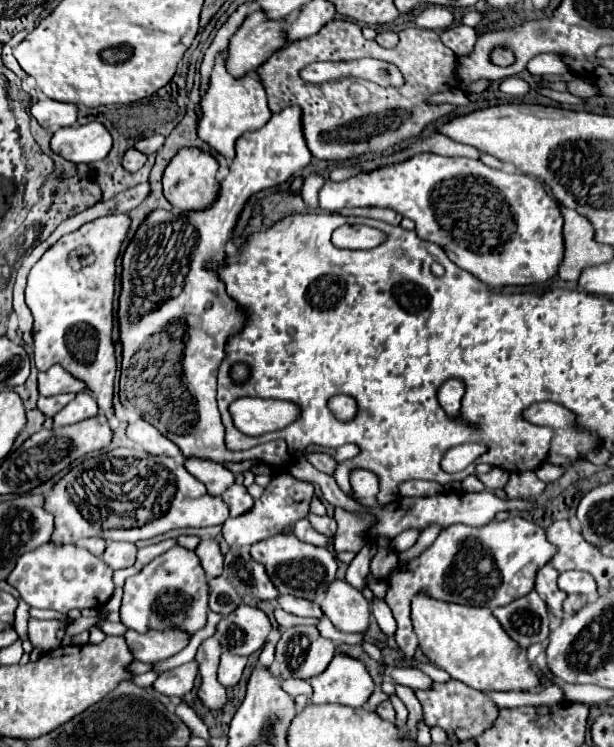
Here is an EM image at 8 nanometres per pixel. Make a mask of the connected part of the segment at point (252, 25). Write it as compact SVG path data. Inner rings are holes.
M260 11L244 19L226 47L226 71L232 77L244 77L268 61L276 49L284 47L284 23L264 23Z

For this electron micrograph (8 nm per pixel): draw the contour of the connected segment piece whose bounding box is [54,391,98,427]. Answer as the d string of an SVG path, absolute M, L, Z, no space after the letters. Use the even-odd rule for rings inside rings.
M84 391L84 393L78 393L62 411L58 411L54 415L54 427L78 423L78 421L84 421L88 417L94 417L96 413L98 413L96 399Z

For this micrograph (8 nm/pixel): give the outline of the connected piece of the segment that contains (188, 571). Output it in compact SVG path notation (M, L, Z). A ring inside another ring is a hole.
M180 545L168 549L160 557L152 559L134 577L124 583L124 597L120 607L122 623L134 631L184 627L190 635L204 627L208 615L208 585L200 559L194 551Z

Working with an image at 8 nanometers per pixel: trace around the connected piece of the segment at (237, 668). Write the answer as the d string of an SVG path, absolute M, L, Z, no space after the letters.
M228 651L222 653L220 657L220 665L218 665L218 681L224 687L232 687L240 681L242 677L242 669L246 665L246 659L240 655L232 655Z

